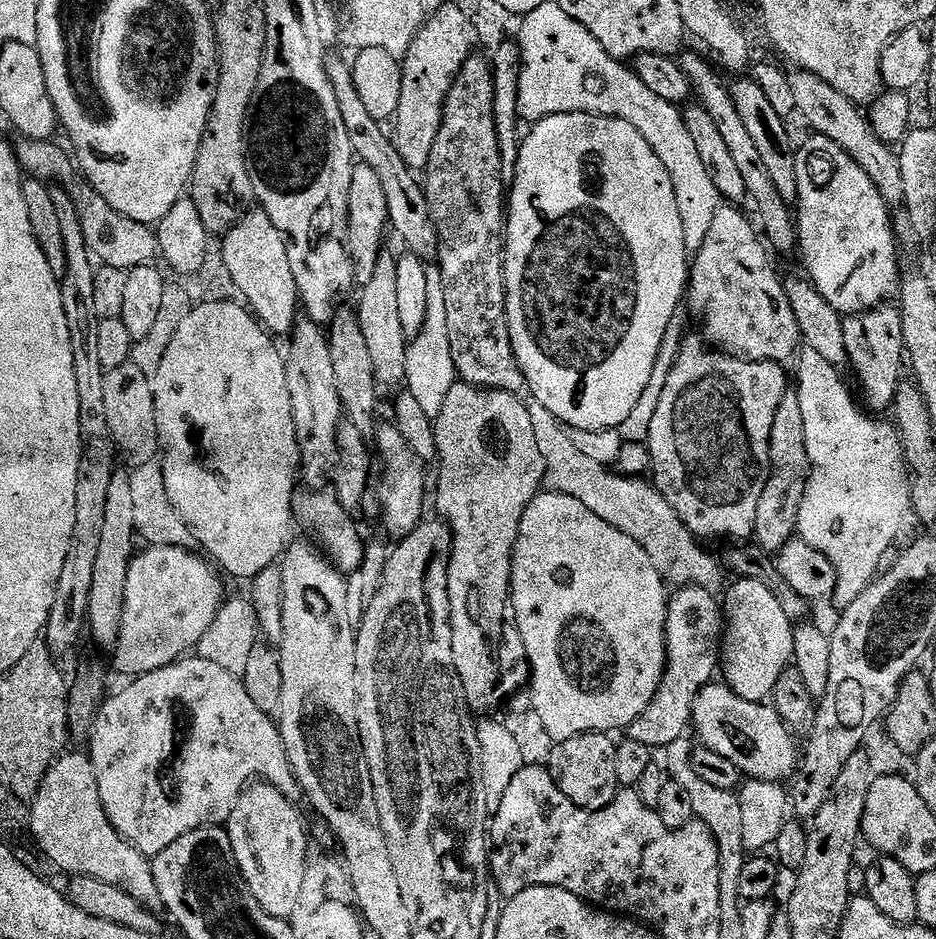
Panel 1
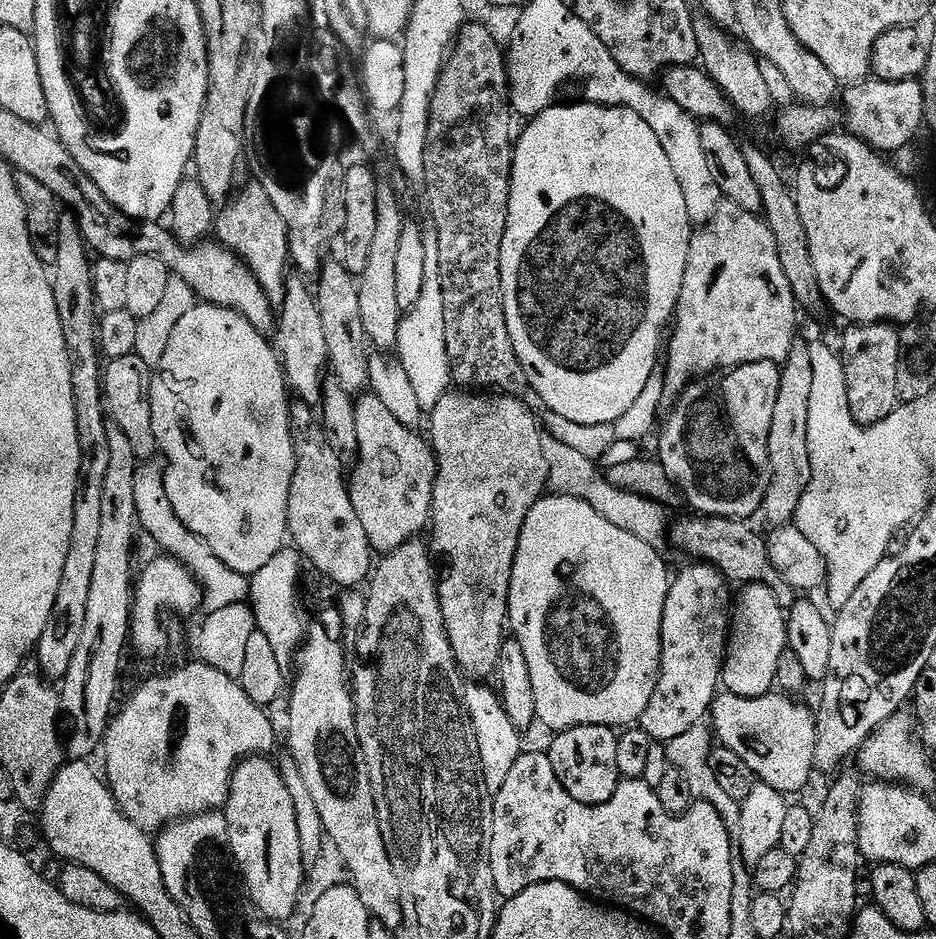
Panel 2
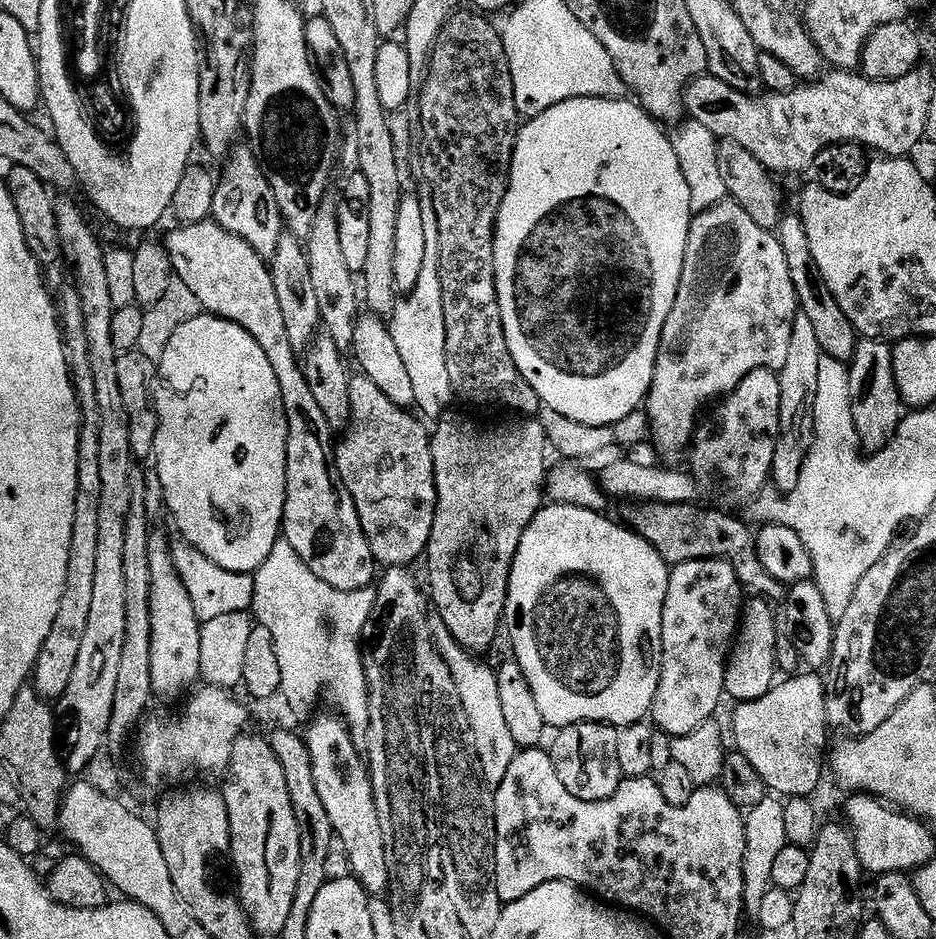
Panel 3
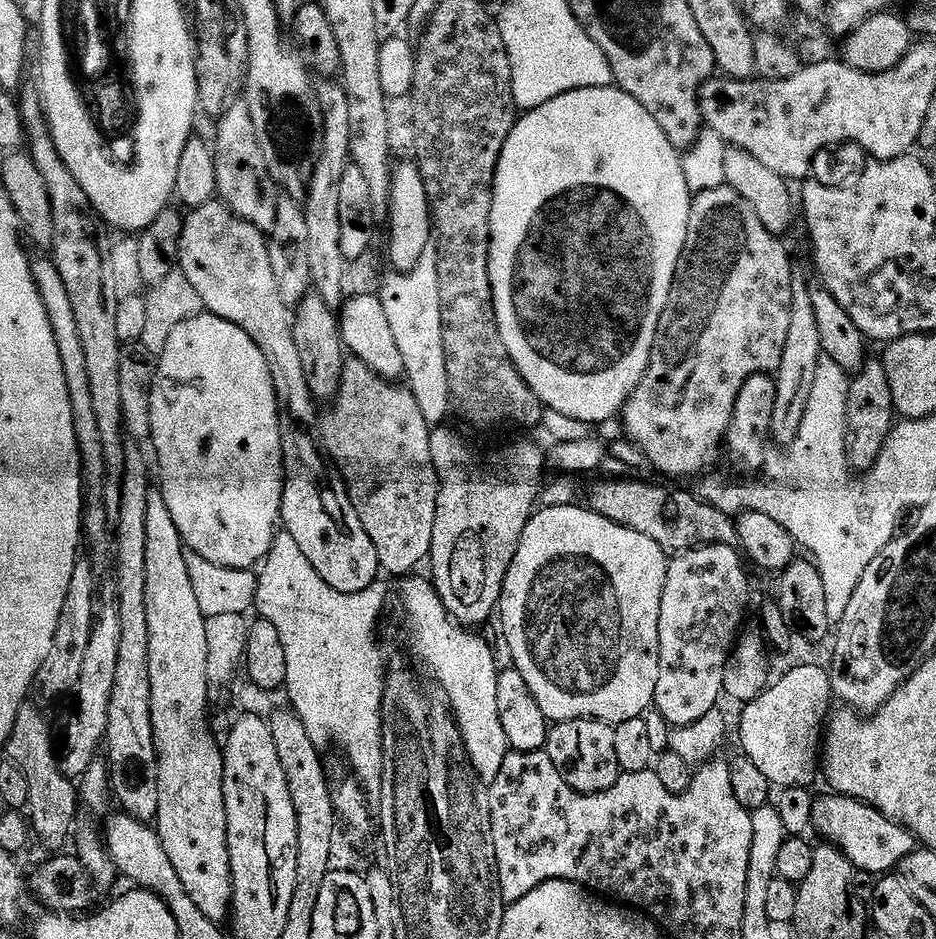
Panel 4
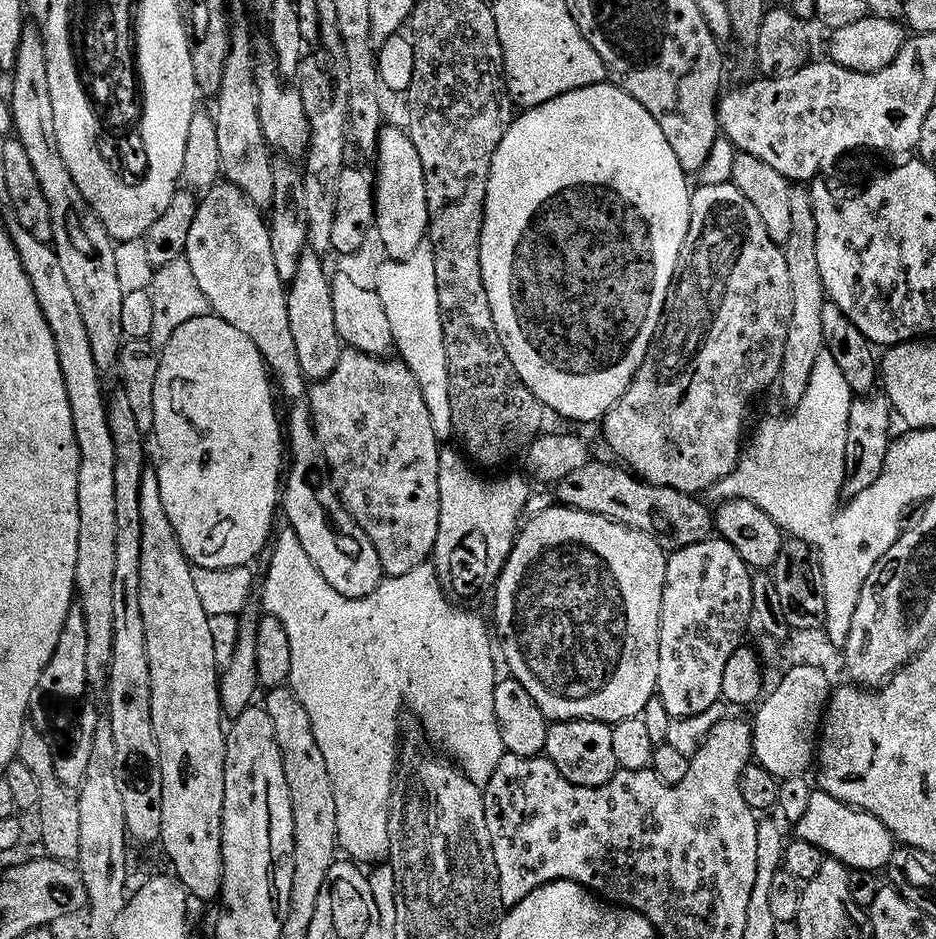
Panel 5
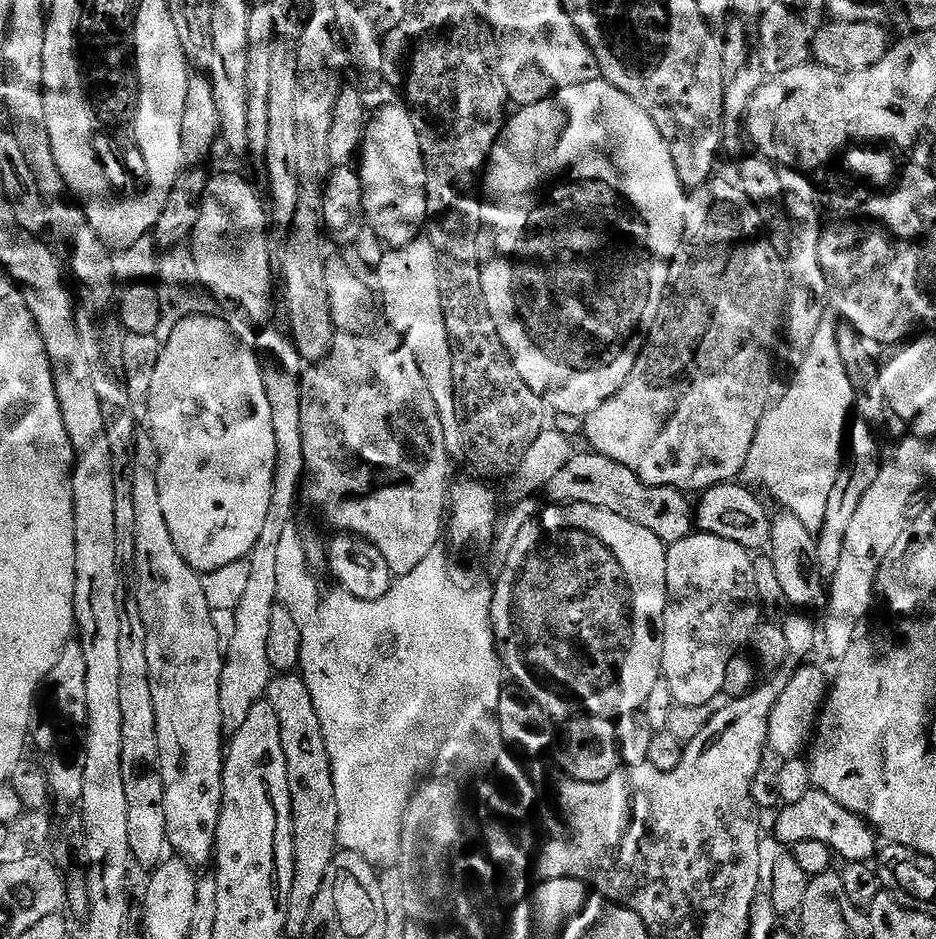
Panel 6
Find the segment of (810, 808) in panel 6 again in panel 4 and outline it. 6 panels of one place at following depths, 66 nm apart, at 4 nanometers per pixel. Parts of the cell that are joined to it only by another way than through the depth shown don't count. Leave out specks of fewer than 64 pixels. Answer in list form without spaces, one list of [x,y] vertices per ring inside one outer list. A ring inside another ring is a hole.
[[[827,794],[814,806],[812,826],[833,848],[838,848],[852,867],[873,874],[888,874],[917,847],[918,841],[907,828],[886,818],[870,805],[849,796]]]

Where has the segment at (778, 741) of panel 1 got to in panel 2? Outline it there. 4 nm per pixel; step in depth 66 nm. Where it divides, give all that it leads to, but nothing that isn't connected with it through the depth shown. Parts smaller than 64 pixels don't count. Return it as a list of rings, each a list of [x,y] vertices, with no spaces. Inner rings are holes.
[[[724,690],[717,695],[710,713],[715,739],[733,751],[753,771],[759,783],[769,784],[783,794],[802,791],[816,767],[816,717],[813,709],[795,702],[787,694],[742,698]]]

